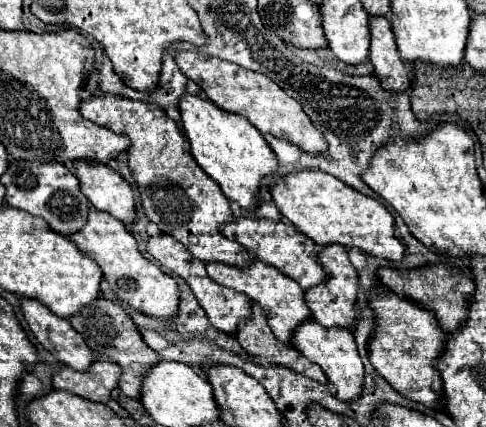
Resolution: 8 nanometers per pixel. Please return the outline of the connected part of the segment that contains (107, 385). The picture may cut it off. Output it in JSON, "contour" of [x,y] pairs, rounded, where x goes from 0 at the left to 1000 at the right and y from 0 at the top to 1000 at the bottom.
{"contour":[[[200,838],[187,848],[183,867],[158,871],[142,857],[126,857],[117,876],[109,876],[109,909],[142,913],[167,932],[224,946],[228,913],[241,909],[249,881],[249,862],[237,848],[216,838]]]}

